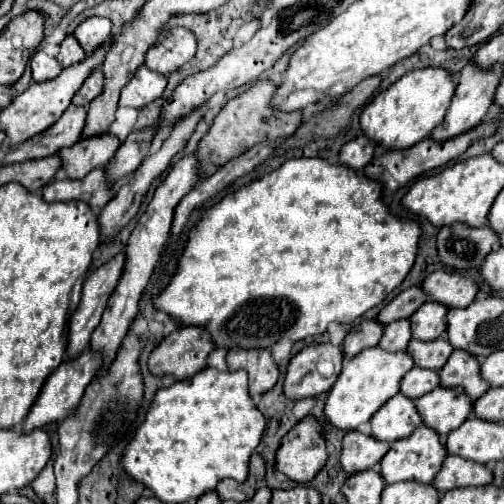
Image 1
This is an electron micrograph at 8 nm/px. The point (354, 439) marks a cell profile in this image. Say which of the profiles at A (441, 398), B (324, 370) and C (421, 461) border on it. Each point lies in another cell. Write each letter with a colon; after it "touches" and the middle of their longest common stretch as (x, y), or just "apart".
A: apart
B: apart
C: touches (383, 455)

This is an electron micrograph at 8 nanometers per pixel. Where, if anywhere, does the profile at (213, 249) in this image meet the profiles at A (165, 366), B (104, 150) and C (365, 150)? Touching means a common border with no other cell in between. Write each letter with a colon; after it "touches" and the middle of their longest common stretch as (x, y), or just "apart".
A: touches (205, 328)
B: apart
C: touches (349, 167)

